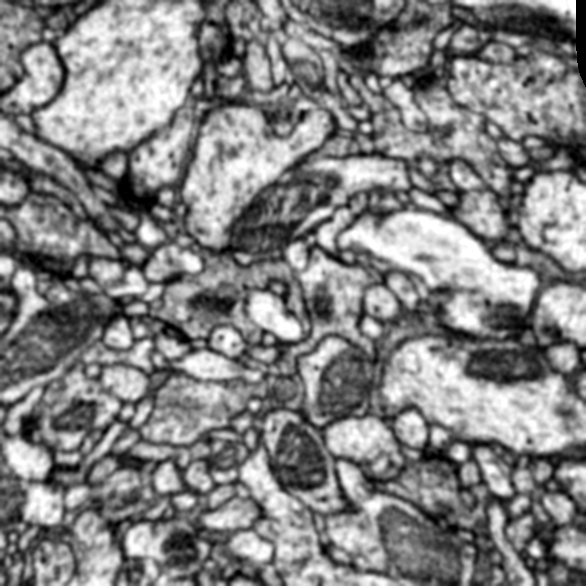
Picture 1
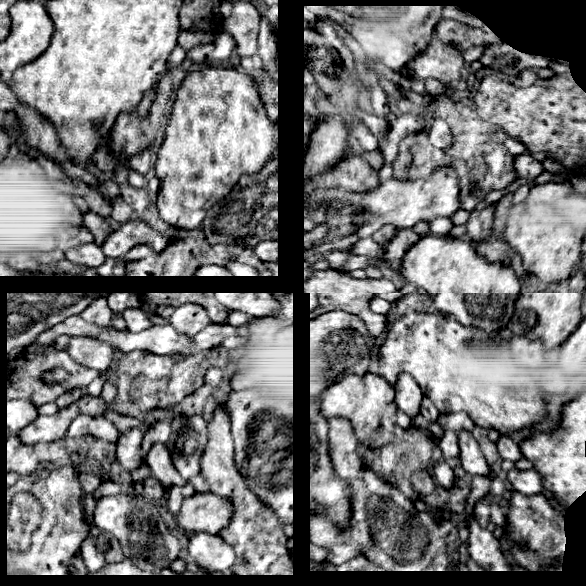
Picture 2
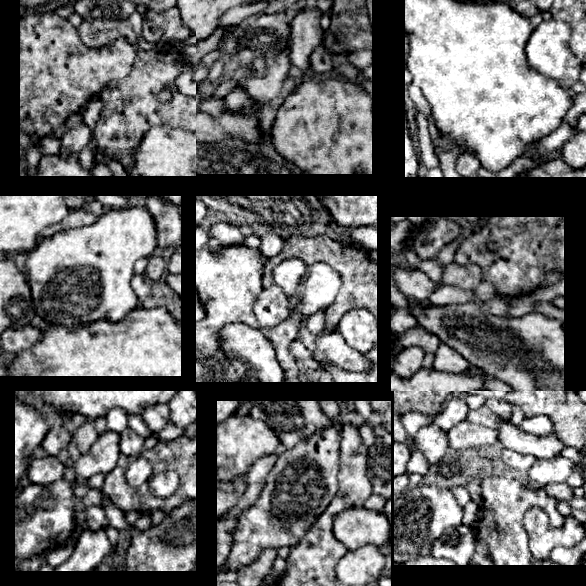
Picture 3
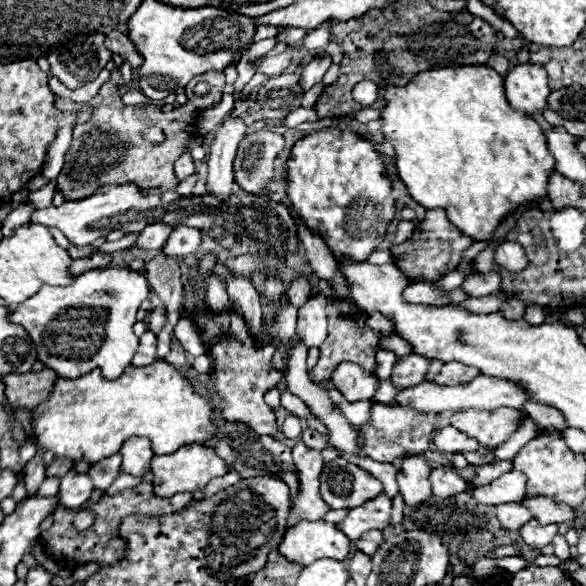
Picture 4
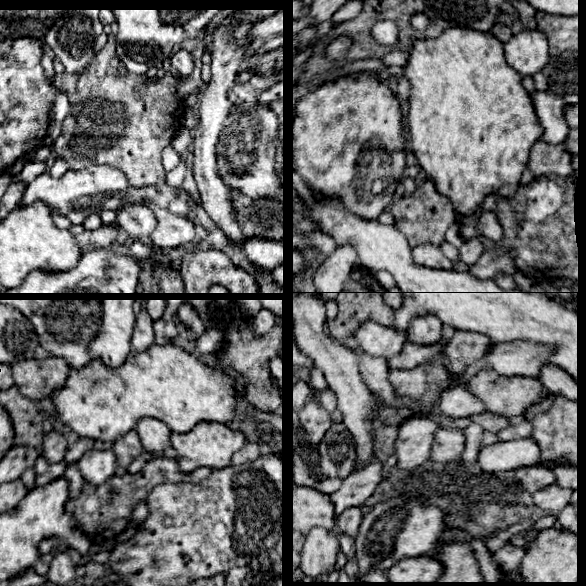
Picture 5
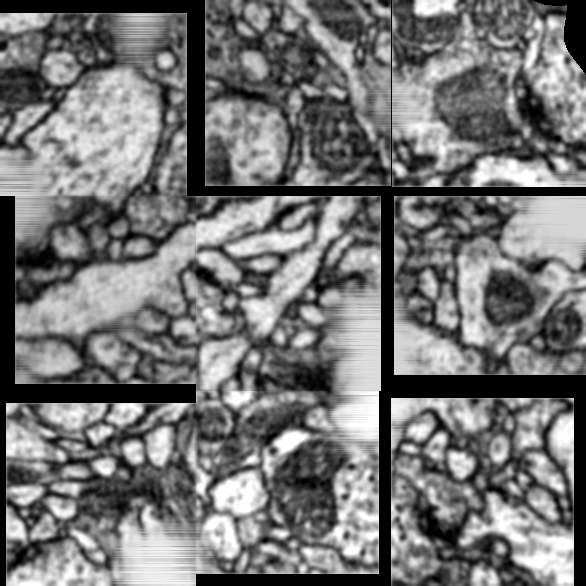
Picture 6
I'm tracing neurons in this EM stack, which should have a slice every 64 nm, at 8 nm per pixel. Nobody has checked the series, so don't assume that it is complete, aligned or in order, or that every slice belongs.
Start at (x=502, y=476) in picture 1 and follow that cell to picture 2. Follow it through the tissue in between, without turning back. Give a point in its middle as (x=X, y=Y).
(x=471, y=456)

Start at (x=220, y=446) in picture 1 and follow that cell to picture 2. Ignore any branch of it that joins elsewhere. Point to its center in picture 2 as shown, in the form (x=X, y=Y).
(x=189, y=438)

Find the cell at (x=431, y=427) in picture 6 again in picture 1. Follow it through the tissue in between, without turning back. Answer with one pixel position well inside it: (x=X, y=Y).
(x=411, y=428)

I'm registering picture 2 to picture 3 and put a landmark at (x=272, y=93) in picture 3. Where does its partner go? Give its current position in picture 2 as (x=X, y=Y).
(x=272, y=88)

